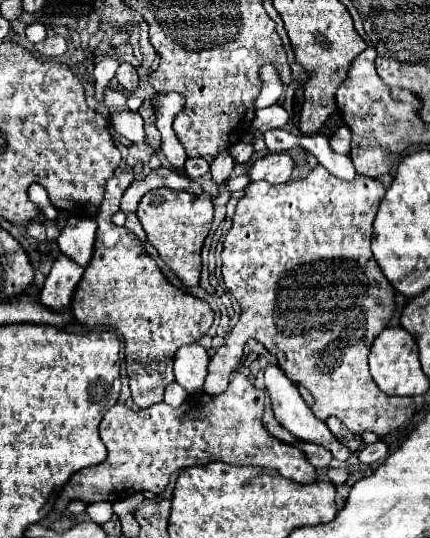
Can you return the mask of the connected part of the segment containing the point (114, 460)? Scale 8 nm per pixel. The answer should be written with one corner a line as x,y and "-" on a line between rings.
235,374
229,388
219,396
199,394
187,396
179,408
171,408
165,402
143,410
131,410
125,404
109,408
101,420
101,440
107,446
107,460
75,472
61,490
55,510
63,512
73,500
85,504
117,502
129,496
129,492
153,492
161,494
173,472
203,466
211,460
221,460
231,466
263,466
273,468
281,476
297,482
315,482
315,468
307,456
277,438
273,438
263,422
265,390
257,390
245,374

